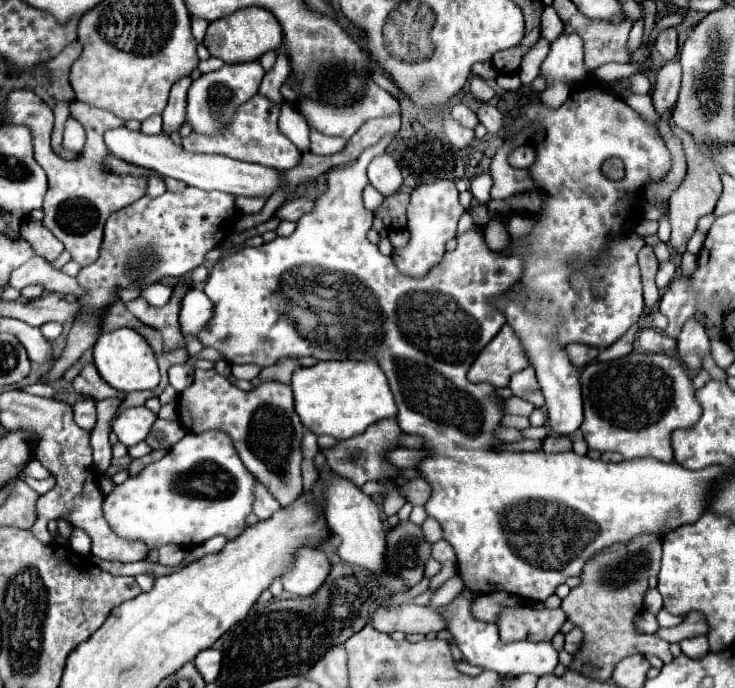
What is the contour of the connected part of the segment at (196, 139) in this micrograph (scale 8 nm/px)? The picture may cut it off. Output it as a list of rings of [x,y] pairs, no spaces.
[[[253,95],[247,103],[241,105],[239,115],[229,123],[227,131],[223,131],[219,137],[203,137],[197,133],[191,133],[189,137],[183,139],[183,147],[193,153],[221,153],[231,159],[239,161],[249,161],[249,163],[259,163],[277,171],[295,167],[301,159],[301,151],[277,129],[277,119],[279,119],[279,107],[271,103],[263,95]]]

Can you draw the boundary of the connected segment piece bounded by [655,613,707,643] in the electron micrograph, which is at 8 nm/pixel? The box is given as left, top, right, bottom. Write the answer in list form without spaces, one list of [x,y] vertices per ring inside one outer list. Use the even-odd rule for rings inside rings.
[[[689,613],[683,623],[679,623],[677,627],[671,627],[671,629],[657,629],[655,635],[659,635],[661,639],[669,641],[669,643],[679,643],[683,639],[689,639],[689,637],[697,637],[697,635],[705,635],[707,633],[707,623],[705,619],[699,615],[699,613]]]

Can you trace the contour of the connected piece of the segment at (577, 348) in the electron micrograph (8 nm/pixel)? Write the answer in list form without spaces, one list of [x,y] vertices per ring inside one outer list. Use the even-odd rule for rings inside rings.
[[[571,343],[567,345],[567,351],[569,351],[569,359],[581,369],[581,367],[587,367],[591,361],[595,361],[599,349],[595,347],[589,347],[589,345],[581,345],[581,343]]]

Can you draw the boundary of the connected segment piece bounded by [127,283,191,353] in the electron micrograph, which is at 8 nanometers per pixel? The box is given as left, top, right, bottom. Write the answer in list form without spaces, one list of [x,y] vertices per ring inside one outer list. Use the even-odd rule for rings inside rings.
[[[177,283],[173,287],[173,295],[169,299],[167,305],[163,307],[151,307],[149,303],[145,303],[141,297],[127,303],[127,309],[147,327],[153,327],[161,333],[163,337],[163,351],[175,351],[175,349],[185,349],[185,339],[179,333],[179,323],[177,323],[177,315],[179,315],[179,305],[185,297],[185,293],[191,291],[191,285],[187,283]]]

